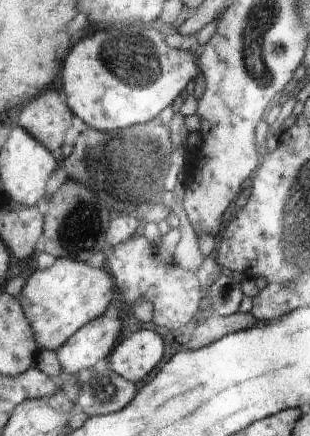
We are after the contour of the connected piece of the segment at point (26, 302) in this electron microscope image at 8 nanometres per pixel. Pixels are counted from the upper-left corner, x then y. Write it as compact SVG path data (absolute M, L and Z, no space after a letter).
M56 258L51 267L34 269L26 282L17 299L40 350L61 348L79 329L105 314L113 298L111 276L101 268L93 268L85 261L75 259Z

